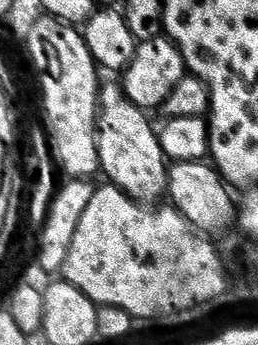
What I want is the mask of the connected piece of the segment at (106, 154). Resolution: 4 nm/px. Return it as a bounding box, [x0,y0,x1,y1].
[98,84,169,203]

